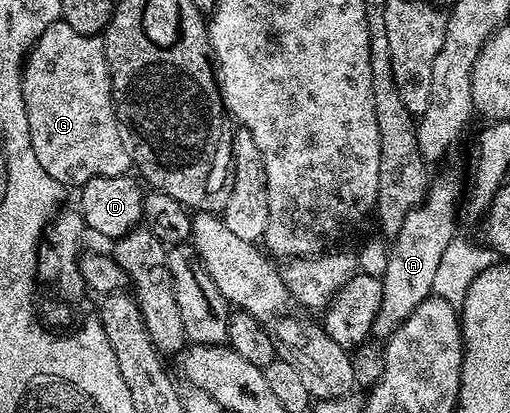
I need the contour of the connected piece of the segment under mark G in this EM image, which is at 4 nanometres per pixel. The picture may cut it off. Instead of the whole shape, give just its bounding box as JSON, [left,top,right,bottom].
[22,19,133,187]

